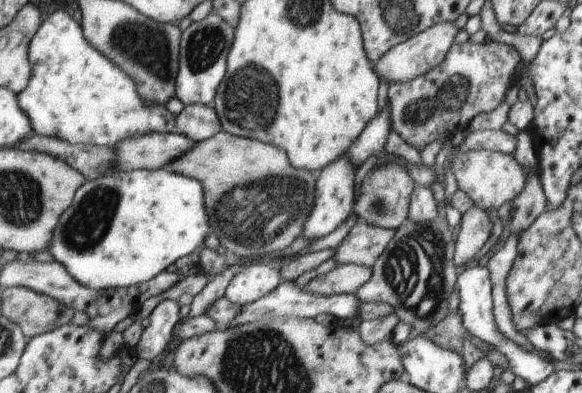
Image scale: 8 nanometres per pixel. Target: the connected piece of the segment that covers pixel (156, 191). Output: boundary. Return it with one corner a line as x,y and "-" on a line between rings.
169,168
114,172
106,177
85,180
61,221
54,230
48,250
75,281
91,289
126,289
148,282
180,257
202,247
211,231
202,183

